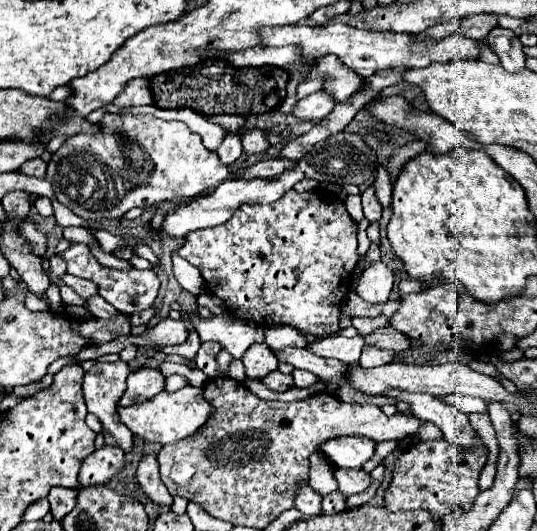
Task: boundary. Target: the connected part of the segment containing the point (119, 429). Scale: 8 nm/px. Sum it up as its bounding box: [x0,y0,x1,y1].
[82,360,132,452]

